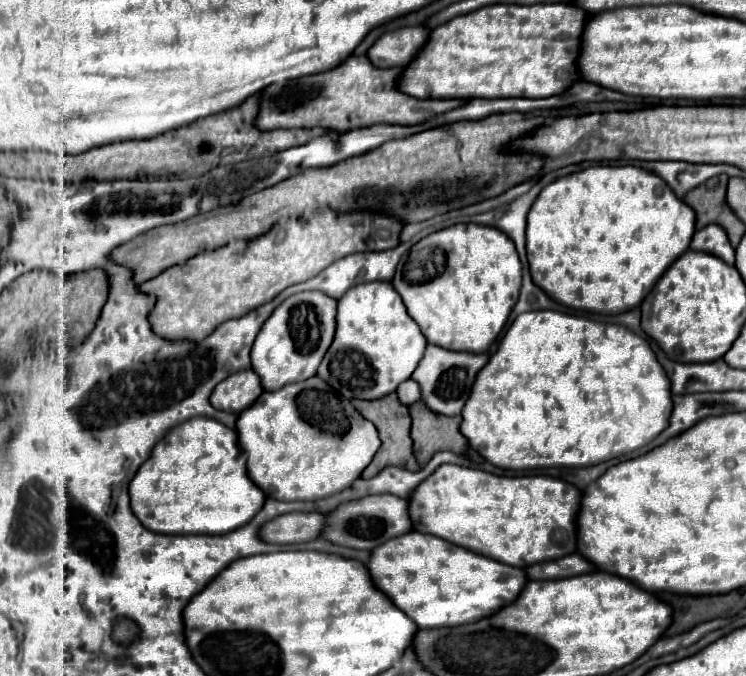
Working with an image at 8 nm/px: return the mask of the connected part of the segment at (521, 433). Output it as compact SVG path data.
M535 310L535 312L523 312L513 320L509 330L501 338L499 350L491 356L489 364L485 364L483 372L479 372L479 376L475 378L471 396L461 414L463 416L461 432L481 456L485 456L493 466L499 466L503 470L529 470L529 468L549 468L549 466L581 468L581 466L591 466L591 464L611 460L615 456L621 456L645 446L651 438L655 438L667 428L671 408L673 408L671 384L661 364L657 362L651 346L647 344L647 340L633 334L621 324L601 324L583 316L571 316L557 310Z

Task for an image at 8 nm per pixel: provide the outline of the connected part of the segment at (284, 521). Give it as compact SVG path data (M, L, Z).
M289 512L263 524L259 536L271 544L301 544L319 538L323 522L325 516L319 512Z

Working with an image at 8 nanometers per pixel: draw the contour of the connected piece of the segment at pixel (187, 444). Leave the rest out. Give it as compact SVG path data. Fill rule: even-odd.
M195 416L167 432L159 444L155 444L149 460L137 470L135 478L129 482L131 510L139 522L161 534L227 534L243 524L247 524L263 506L265 496L251 478L247 476L245 456L237 442L237 432L225 424L207 418Z

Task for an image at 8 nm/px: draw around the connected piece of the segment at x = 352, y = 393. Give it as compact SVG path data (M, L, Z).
M391 282L357 284L337 304L335 340L317 374L347 400L375 400L395 392L401 382L411 378L423 358L425 346L425 336L407 314Z

